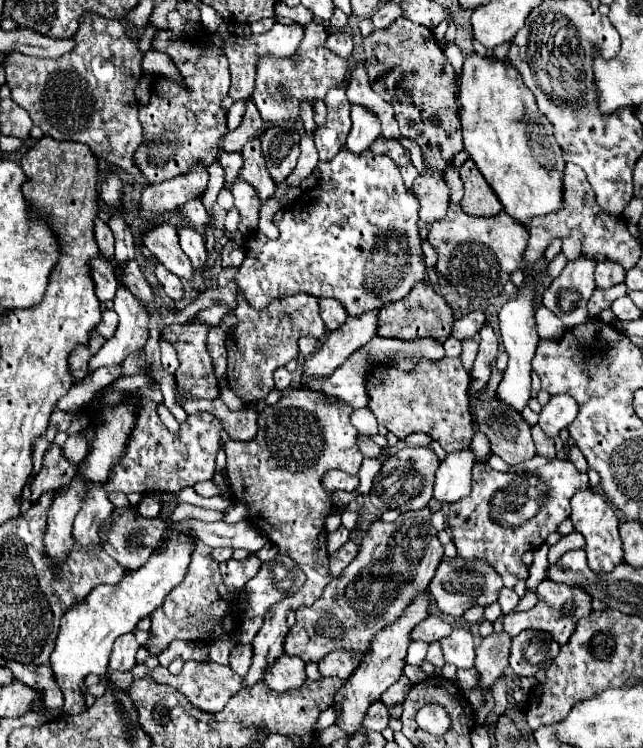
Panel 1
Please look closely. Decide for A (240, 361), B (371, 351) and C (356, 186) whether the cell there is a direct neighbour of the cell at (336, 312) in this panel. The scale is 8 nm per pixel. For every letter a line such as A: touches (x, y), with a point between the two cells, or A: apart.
A: touches (320, 316)
B: apart
C: touches (338, 301)

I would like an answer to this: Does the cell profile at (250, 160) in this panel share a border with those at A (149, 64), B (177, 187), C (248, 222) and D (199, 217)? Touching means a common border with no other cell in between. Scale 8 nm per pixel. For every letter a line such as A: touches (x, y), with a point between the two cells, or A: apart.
A: apart
B: apart
C: touches (253, 188)
D: apart

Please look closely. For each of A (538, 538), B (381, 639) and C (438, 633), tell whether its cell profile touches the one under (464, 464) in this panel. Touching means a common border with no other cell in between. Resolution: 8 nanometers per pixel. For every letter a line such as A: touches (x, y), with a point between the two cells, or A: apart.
A: touches (470, 485)
B: apart
C: apart

